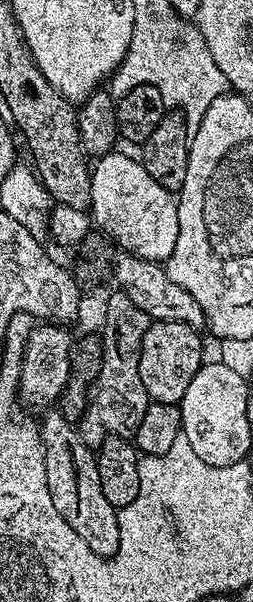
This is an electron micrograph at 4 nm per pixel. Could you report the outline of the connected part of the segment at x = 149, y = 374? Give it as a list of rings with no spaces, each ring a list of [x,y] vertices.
[[[153,321],[149,324],[139,355],[139,379],[150,402],[180,406],[191,379],[203,364],[201,336],[198,330],[187,327],[187,323]]]

